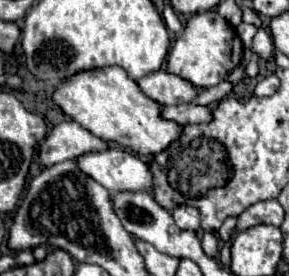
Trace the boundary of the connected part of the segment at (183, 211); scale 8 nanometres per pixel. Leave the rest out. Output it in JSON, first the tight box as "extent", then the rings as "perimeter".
{"extent":[172,204,200,230],"perimeter":[[[182,204],[182,206],[176,206],[172,210],[172,216],[174,216],[174,222],[182,230],[200,230],[200,212],[198,212],[198,208]]]}

